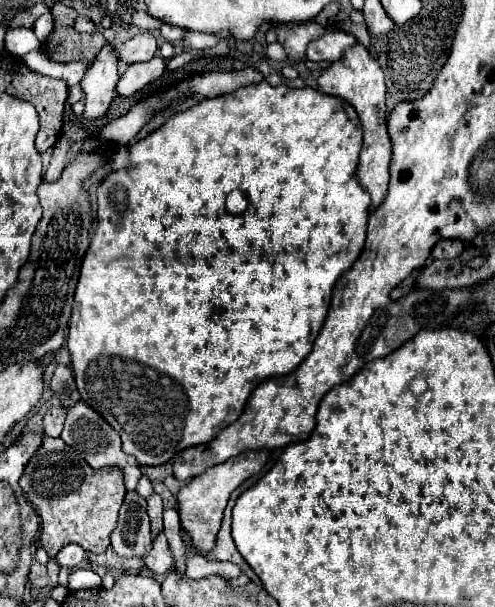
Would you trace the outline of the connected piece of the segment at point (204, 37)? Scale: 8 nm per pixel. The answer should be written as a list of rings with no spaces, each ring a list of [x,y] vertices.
[[[189,32],[185,36],[185,44],[193,50],[205,50],[205,48],[211,48],[219,42],[219,36],[217,34],[201,34],[201,32]]]

